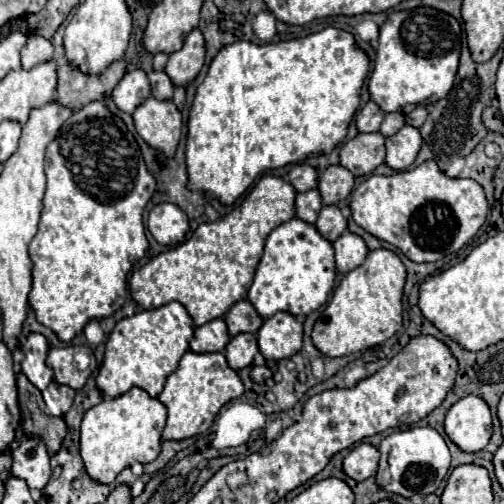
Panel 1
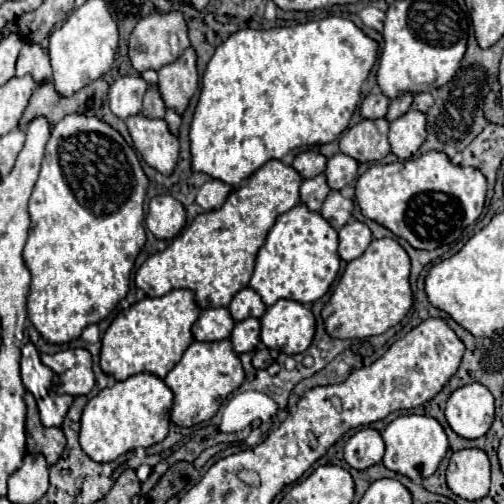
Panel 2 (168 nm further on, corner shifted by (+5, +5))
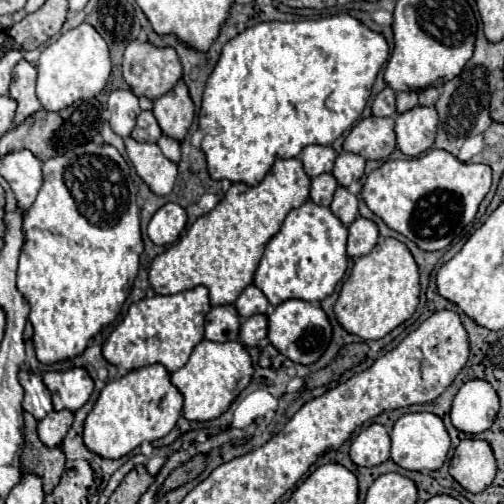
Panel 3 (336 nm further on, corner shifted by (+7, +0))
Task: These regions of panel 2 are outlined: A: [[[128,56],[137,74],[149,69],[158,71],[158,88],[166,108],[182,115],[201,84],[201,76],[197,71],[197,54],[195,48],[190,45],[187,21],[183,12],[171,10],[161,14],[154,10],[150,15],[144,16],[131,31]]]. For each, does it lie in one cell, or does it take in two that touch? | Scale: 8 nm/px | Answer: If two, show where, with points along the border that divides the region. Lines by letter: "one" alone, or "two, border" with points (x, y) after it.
A: two, border (190, 45), (171, 63), (162, 65), (157, 70)

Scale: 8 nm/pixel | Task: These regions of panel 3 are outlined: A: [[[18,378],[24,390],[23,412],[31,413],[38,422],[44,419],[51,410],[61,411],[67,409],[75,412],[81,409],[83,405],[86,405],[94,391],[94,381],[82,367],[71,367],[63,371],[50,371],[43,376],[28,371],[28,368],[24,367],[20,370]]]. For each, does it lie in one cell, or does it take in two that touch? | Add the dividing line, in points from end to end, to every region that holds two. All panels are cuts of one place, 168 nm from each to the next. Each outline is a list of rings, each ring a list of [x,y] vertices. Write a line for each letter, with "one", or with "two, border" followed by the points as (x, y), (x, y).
A: two, border (42, 376), (44, 386), (50, 393), (53, 409)

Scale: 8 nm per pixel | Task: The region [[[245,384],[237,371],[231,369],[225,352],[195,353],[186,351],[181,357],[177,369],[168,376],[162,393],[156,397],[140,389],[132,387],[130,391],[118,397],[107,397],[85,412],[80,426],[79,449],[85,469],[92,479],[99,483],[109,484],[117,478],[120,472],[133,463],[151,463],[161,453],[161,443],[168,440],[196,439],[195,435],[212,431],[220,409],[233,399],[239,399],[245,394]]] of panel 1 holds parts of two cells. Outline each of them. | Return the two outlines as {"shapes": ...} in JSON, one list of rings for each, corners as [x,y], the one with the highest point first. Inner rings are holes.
{"shapes":[[[[186,351],[181,357],[177,369],[168,376],[158,399],[166,405],[167,420],[162,432],[162,440],[196,439],[195,435],[212,431],[220,409],[233,399],[245,394],[245,384],[237,371],[231,369],[225,352],[195,353]]],[[[132,387],[118,397],[104,396],[98,405],[85,412],[80,426],[80,456],[88,475],[99,483],[109,484],[133,463],[156,460],[161,453],[166,420],[166,405],[140,387]]]]}

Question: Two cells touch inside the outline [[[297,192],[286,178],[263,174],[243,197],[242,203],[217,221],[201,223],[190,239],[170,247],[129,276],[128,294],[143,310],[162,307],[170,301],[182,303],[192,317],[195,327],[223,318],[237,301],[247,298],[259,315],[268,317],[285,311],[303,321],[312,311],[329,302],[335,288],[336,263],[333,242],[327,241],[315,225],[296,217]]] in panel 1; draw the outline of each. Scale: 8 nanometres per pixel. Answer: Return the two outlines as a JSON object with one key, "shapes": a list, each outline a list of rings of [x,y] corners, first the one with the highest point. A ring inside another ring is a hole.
{"shapes":[[[[263,174],[238,207],[217,221],[201,223],[190,239],[152,255],[148,263],[133,270],[128,294],[143,310],[178,301],[188,310],[195,327],[223,318],[237,301],[247,298],[268,234],[296,215],[296,195],[286,178]]],[[[295,216],[268,234],[247,299],[264,320],[285,311],[303,321],[312,311],[329,302],[336,274],[333,242],[327,241],[315,225]]]]}

